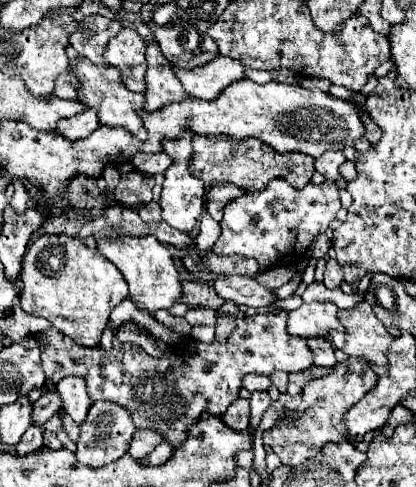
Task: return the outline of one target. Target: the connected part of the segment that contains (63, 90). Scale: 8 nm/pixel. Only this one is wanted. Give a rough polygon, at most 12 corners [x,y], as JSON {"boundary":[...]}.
{"boundary":[[71,72],[57,78],[57,98],[77,98],[77,82]]}

